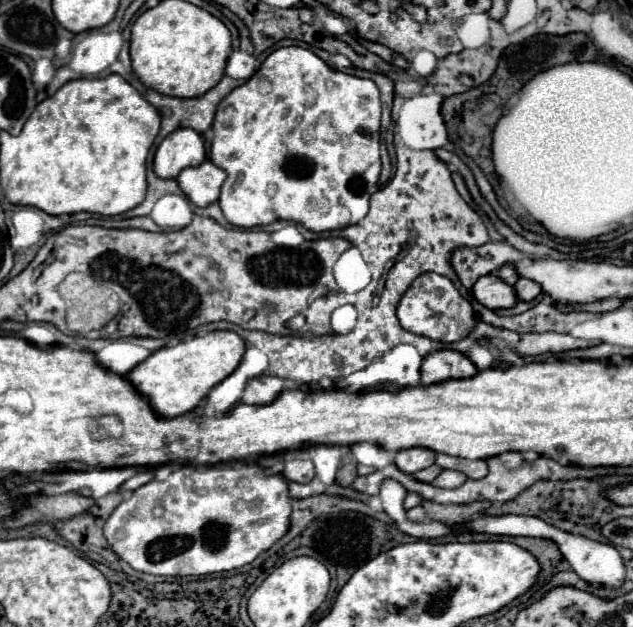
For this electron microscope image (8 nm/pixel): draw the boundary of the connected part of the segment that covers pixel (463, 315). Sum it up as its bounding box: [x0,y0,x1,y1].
[398,272,476,344]

